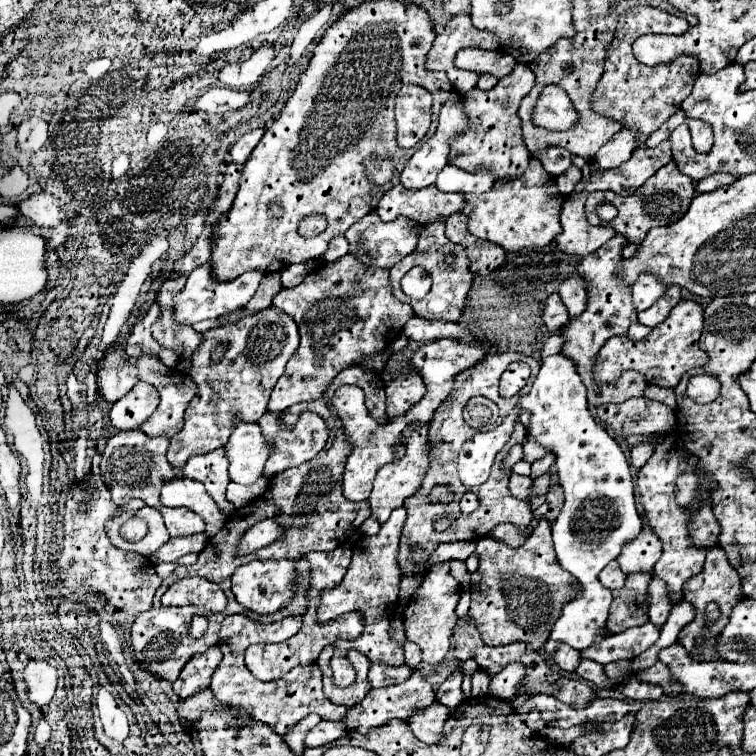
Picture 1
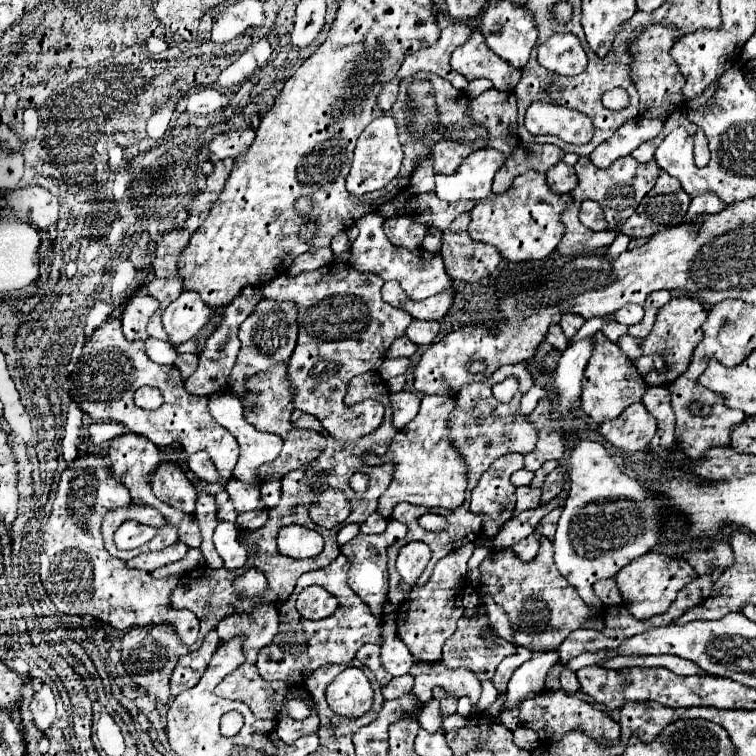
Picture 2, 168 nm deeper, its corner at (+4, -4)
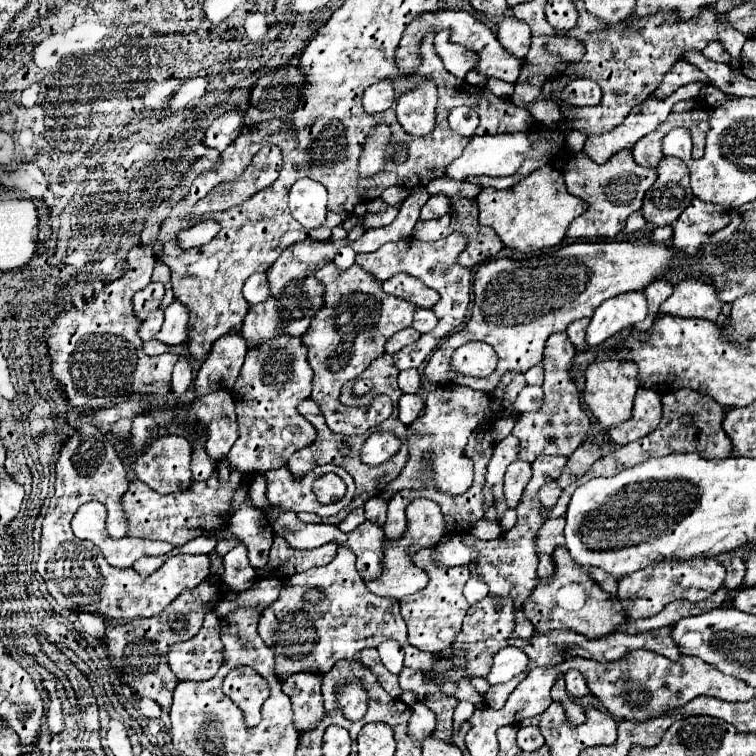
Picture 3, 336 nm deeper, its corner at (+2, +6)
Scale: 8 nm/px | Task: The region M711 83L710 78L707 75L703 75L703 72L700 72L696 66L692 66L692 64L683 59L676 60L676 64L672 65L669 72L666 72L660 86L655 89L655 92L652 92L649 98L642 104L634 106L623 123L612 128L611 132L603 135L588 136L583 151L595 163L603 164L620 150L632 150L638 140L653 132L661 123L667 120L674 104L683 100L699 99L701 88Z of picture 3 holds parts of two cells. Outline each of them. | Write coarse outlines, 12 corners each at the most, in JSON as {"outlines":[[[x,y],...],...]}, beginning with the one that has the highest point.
{"outlines":[[[676,60],[652,92],[666,99],[681,86],[712,83],[696,66]],[[704,84],[649,96],[623,123],[588,136],[583,151],[603,164],[667,120],[674,104],[699,99]]]}

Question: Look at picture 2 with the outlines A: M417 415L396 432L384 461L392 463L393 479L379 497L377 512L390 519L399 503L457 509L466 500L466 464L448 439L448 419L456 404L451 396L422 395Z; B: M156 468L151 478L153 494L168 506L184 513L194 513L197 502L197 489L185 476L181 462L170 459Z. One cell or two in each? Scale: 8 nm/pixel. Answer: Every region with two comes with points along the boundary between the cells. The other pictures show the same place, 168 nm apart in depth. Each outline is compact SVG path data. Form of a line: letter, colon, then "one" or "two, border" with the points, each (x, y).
A: one
B: one

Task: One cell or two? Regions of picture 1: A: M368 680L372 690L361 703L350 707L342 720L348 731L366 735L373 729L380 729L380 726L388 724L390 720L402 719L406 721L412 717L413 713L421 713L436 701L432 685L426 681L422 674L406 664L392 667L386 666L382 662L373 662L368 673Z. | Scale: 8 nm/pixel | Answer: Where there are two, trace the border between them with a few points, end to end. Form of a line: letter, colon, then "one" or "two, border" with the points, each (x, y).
A: two, border (414, 671), (405, 681), (372, 689)

